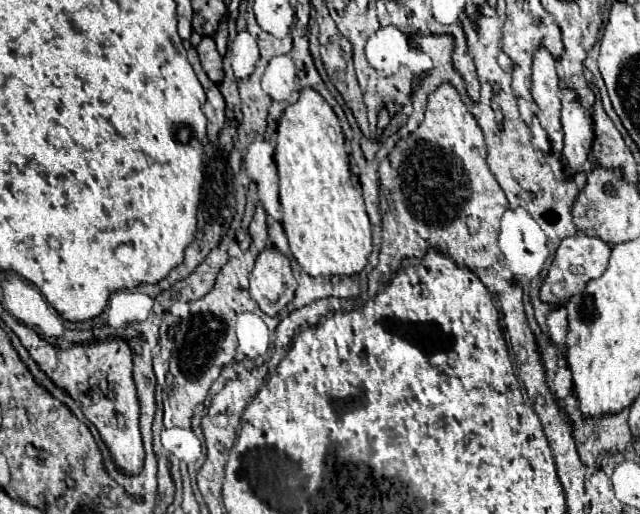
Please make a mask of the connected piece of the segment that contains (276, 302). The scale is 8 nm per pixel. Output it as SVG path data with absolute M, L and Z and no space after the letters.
M267 248L259 254L249 280L249 294L267 316L281 314L297 288L289 260L277 248Z

